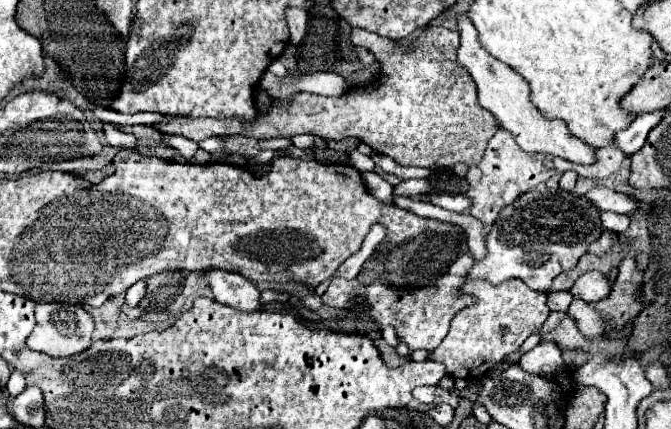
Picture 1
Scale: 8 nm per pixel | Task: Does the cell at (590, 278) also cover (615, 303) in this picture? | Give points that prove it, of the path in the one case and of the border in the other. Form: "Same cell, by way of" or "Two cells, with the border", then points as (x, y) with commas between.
Two cells, with the border (574, 298), (584, 300), (589, 304), (599, 302), (610, 295), (613, 287)

